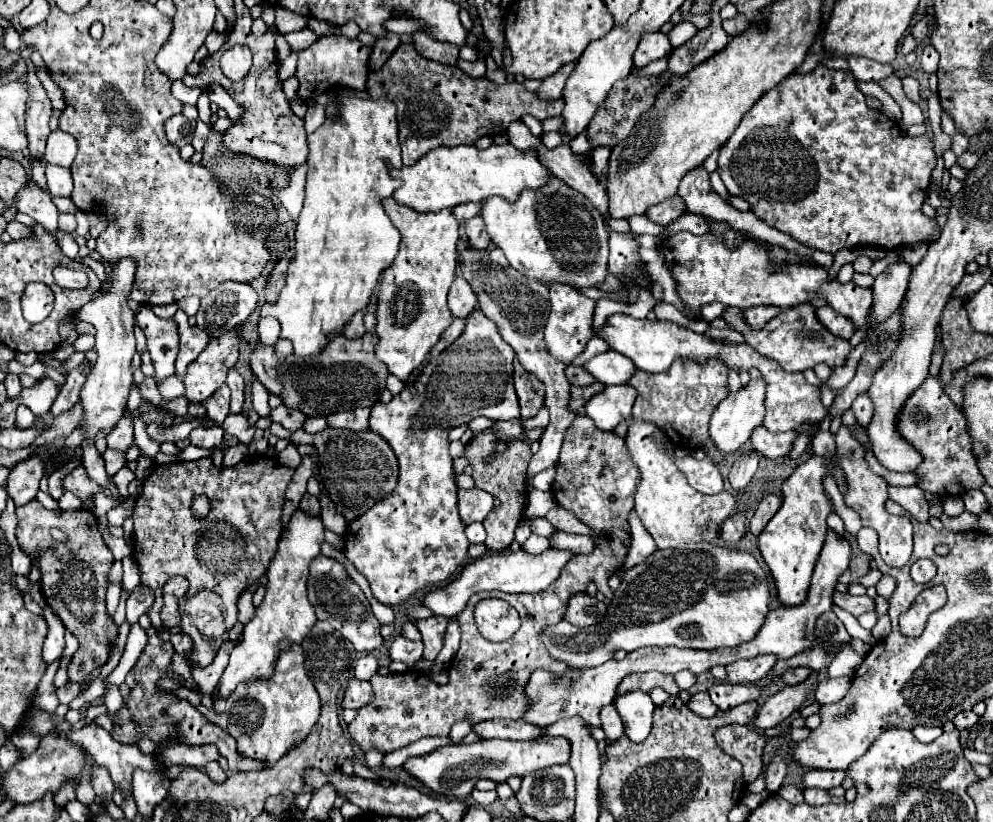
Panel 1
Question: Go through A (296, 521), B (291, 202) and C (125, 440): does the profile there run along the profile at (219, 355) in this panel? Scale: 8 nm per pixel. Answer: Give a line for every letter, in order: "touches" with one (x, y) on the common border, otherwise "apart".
A: apart
B: apart
C: apart

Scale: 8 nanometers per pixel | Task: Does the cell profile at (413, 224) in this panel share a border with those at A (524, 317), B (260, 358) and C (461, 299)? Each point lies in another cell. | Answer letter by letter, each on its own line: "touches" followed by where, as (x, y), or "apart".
A: touches (457, 260)
B: touches (376, 355)
C: touches (447, 297)

